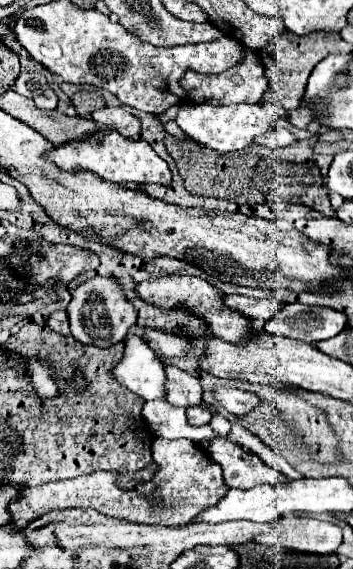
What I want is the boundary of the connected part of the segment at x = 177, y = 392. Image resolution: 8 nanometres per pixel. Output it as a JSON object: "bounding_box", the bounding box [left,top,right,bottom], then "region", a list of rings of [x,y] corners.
{"bounding_box":[167,366,203,408],"region":[[[167,366],[167,384],[167,400],[171,406],[191,408],[199,404],[199,392],[203,390],[199,382],[191,382],[191,374],[175,366]]]}

